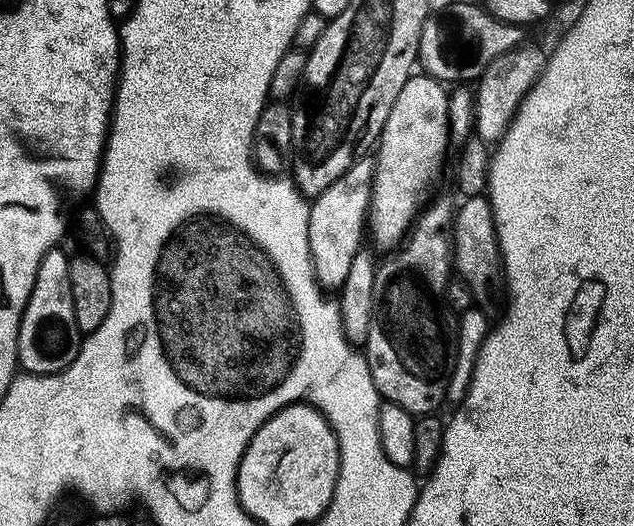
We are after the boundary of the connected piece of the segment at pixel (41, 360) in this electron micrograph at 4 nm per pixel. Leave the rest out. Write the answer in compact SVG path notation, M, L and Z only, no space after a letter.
M61 247L54 248L44 258L44 262L40 262L40 274L36 274L36 286L32 290L32 298L28 302L24 318L20 322L18 362L21 371L32 376L60 374L64 370L68 370L68 366L72 366L72 362L76 362L78 355L82 353L84 333L80 331L76 322L76 302L72 298L72 286L70 285L72 282L71 257L65 256L62 251Z

